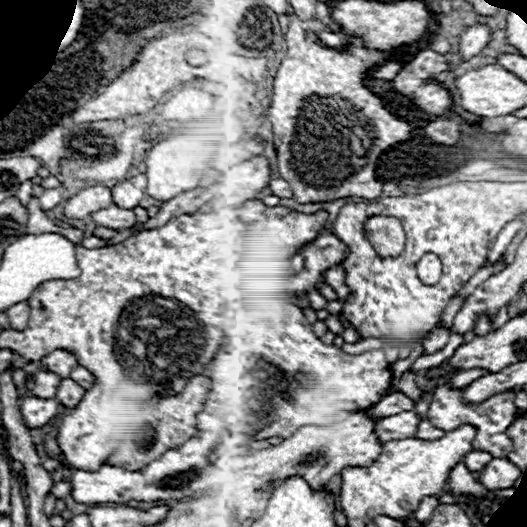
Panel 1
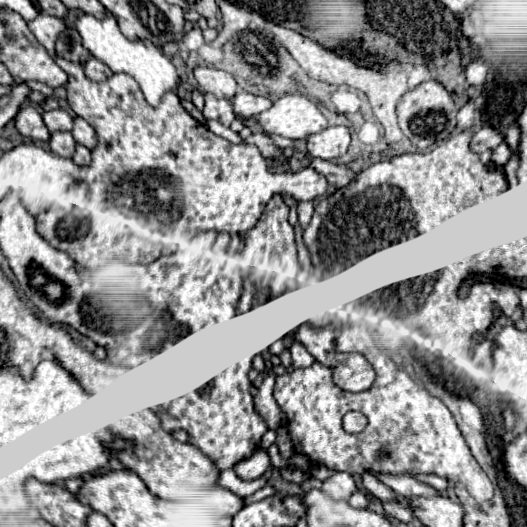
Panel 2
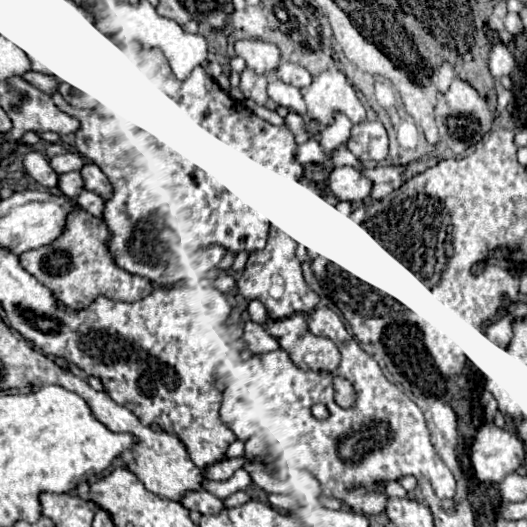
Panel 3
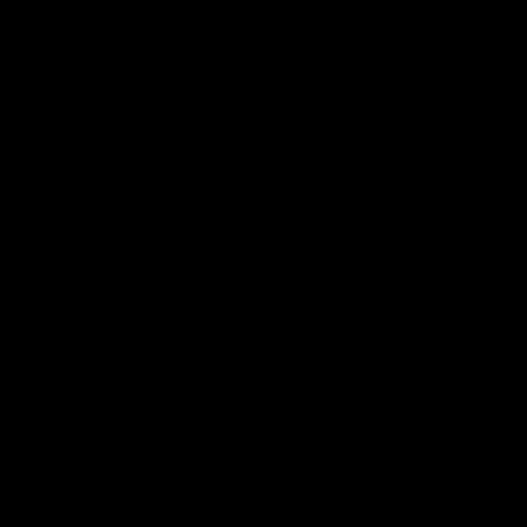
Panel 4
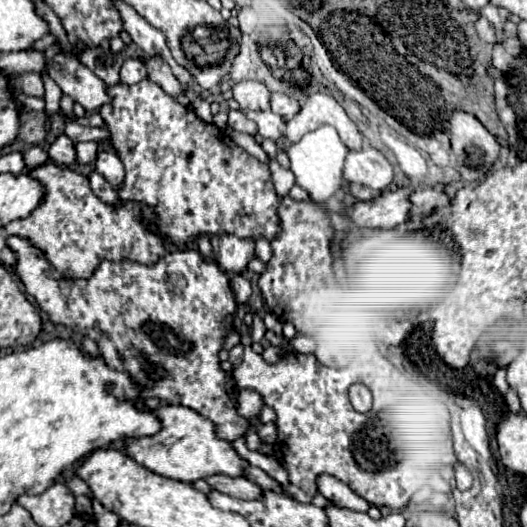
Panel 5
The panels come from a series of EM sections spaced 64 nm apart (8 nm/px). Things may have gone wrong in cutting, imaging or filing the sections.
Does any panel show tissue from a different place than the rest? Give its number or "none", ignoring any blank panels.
none

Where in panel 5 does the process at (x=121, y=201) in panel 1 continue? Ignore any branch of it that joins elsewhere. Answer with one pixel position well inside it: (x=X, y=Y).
(x=281, y=103)

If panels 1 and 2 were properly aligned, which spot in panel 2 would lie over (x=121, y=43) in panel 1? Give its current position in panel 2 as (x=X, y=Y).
(x=360, y=23)

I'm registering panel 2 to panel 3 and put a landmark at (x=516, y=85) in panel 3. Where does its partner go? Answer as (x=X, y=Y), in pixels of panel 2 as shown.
(x=489, y=88)

